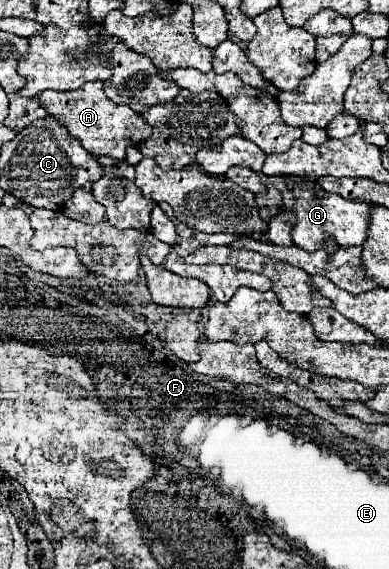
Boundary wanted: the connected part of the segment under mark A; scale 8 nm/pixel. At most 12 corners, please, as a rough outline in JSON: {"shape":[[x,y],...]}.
{"shape":[[101,81],[39,93],[49,115],[93,157],[121,161],[151,135]]}

